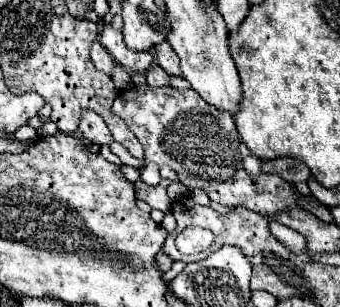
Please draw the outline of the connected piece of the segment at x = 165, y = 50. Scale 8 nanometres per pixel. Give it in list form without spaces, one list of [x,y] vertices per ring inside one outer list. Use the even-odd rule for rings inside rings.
[[[167,40],[161,42],[161,44],[157,44],[157,48],[153,48],[153,56],[157,58],[159,66],[161,66],[165,72],[169,72],[169,74],[173,74],[173,76],[181,76],[179,58],[177,58],[175,50],[167,44]]]

